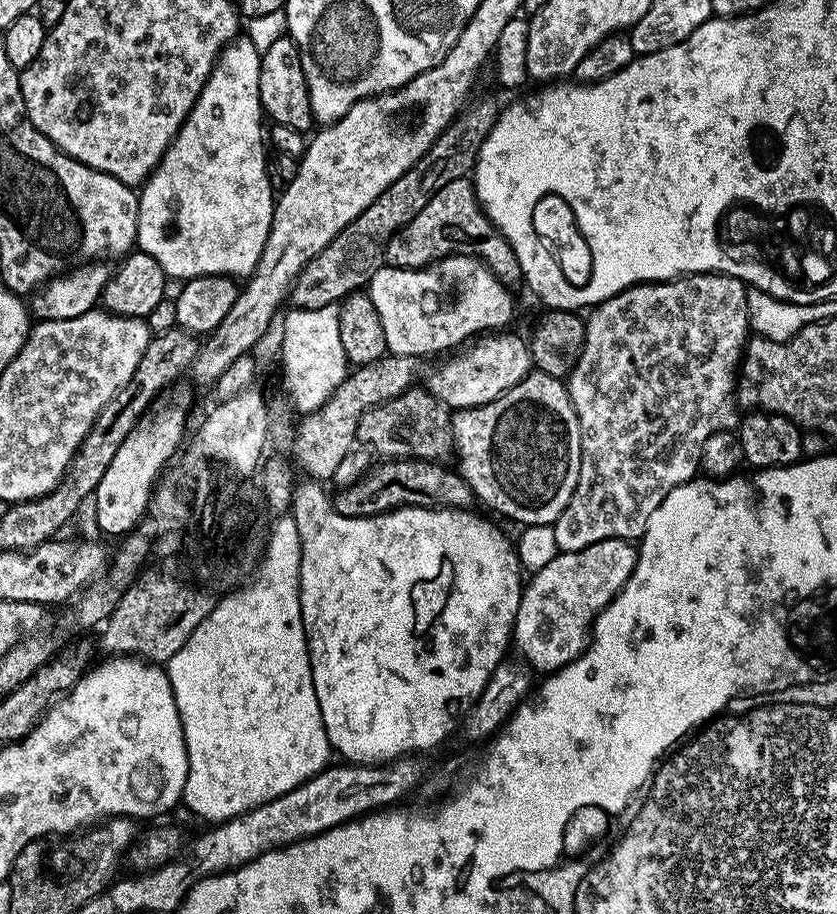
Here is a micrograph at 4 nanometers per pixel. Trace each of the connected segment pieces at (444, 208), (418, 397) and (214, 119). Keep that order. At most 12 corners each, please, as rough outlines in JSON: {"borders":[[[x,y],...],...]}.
{"borders":[[[446,182],[392,235],[394,268],[475,256],[505,286],[518,254],[480,211],[475,183]],[[410,387],[362,414],[356,442],[380,458],[443,461],[450,410]],[[237,38],[139,191],[169,278],[247,278],[272,225]]]}

